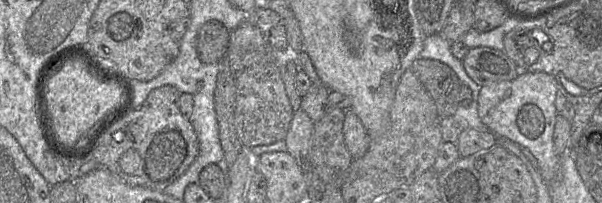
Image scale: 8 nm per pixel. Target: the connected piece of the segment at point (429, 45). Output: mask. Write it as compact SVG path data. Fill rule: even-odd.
M442 33L426 36L420 57L435 59L447 64L457 74L461 82L470 87L472 98L479 97L481 86L478 85L464 69L462 60L456 58L450 49L451 43L444 38Z

